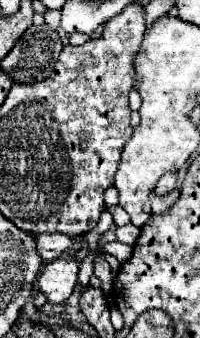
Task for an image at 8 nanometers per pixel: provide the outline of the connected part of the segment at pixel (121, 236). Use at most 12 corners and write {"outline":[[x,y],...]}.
{"outline":[[132,224],[120,226],[116,230],[118,242],[128,246],[136,244],[140,228]]}

